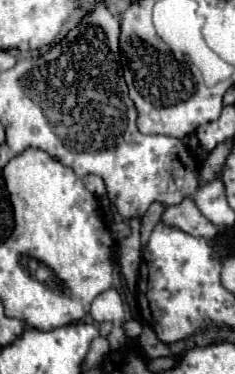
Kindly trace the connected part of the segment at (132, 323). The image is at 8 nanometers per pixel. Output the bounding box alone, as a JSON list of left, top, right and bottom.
[123,319,143,339]

